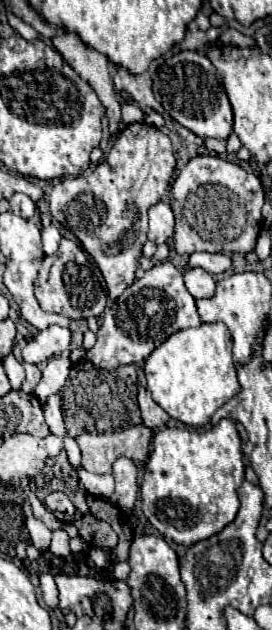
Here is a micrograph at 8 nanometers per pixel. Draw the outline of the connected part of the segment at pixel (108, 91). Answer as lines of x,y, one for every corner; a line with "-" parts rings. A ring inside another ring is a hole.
64,31
52,39
52,45
60,51
60,55
72,65
72,69
86,79
96,91
98,99
106,107
106,117
110,121
110,133
118,133
120,121
120,99
114,91
114,83
108,73
108,57
100,51
82,43
82,39
74,31

